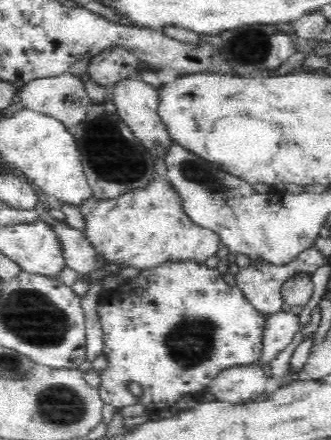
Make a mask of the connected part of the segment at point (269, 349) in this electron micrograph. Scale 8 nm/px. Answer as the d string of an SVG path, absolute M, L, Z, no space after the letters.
M278 311L267 316L264 331L264 357L266 362L275 359L296 337L300 329L300 315L292 311Z

